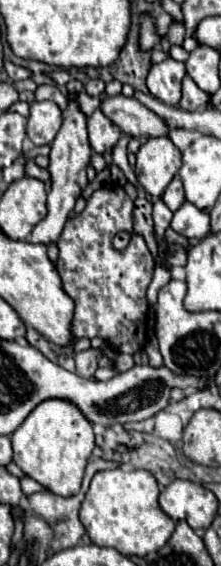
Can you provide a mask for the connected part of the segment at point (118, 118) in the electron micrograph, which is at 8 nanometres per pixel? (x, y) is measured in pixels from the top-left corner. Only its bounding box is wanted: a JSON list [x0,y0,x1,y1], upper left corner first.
[101,95,171,139]

